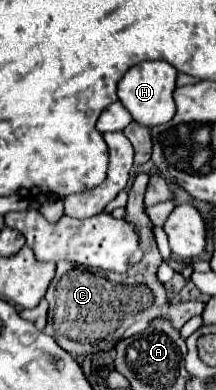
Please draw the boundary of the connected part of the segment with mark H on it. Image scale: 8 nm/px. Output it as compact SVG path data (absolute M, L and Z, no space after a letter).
M144 61L140 65L134 65L132 69L126 71L126 75L118 83L118 99L130 111L134 121L138 121L146 127L162 125L162 123L170 121L176 113L174 99L172 99L176 75L178 75L178 71L166 61Z

